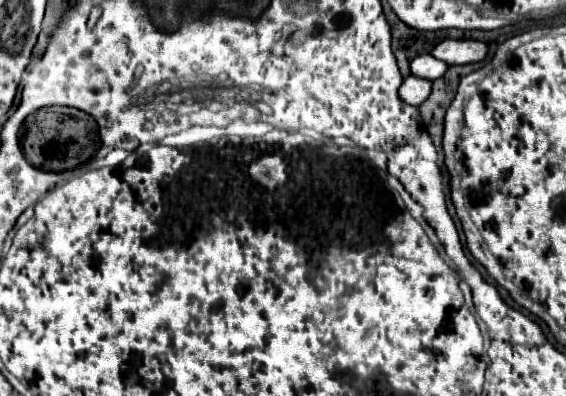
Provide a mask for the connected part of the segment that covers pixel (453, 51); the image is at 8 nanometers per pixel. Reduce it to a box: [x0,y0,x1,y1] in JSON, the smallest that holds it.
[431,39,487,65]

